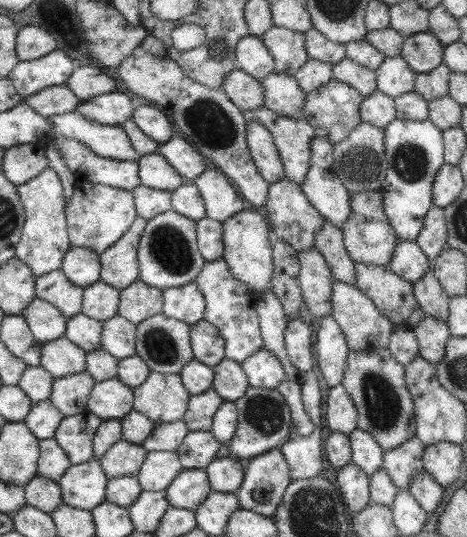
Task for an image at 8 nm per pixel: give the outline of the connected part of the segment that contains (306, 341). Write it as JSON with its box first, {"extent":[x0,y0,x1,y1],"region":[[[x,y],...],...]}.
{"extent":[285,316,314,374],"region":[[[307,316],[292,319],[285,330],[285,343],[288,358],[305,374],[314,370],[314,352],[312,352],[312,330]]]}

